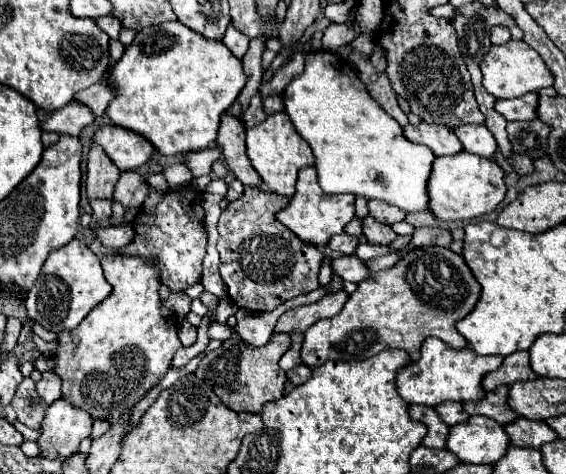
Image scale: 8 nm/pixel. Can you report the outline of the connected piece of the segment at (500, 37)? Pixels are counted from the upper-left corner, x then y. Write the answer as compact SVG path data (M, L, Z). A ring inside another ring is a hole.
M494 25L492 29L490 29L490 39L492 39L492 43L508 43L510 39L512 39L512 35L510 35L510 29L508 27L502 27L502 25Z

